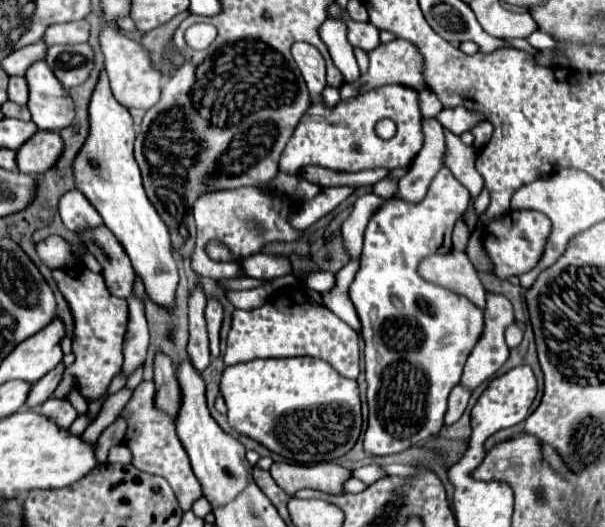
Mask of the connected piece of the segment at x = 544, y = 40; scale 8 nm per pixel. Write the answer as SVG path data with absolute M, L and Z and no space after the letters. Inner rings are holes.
M540 30L532 32L526 40L528 40L534 48L538 48L538 50L542 50L542 48L556 48L556 42L552 40L552 36L548 36L546 32L540 32Z

